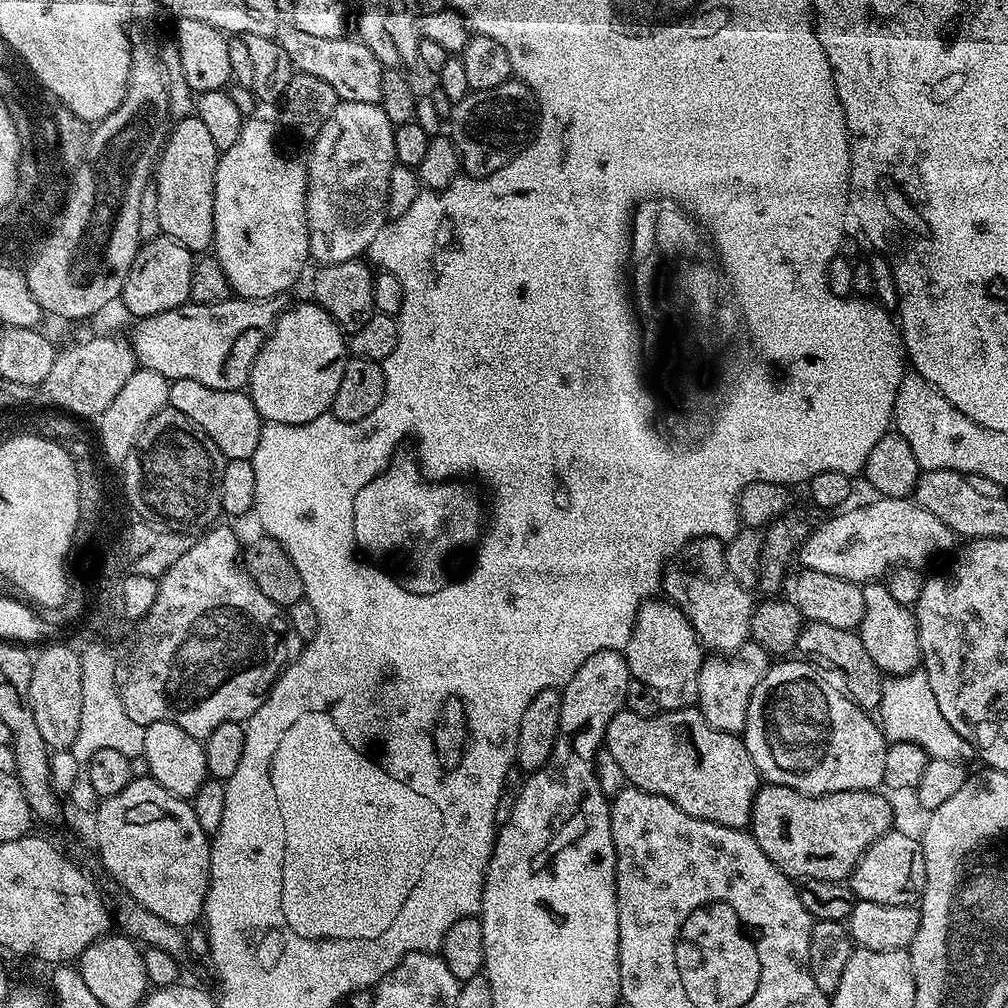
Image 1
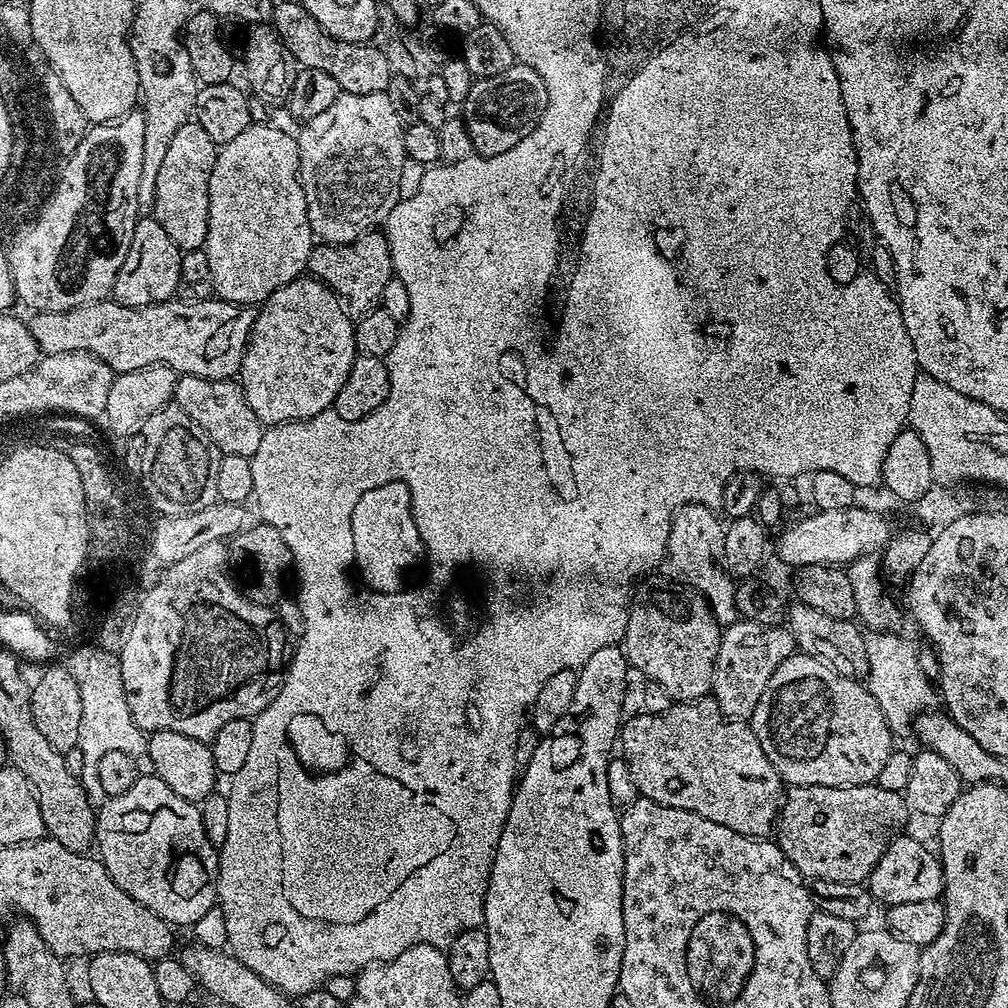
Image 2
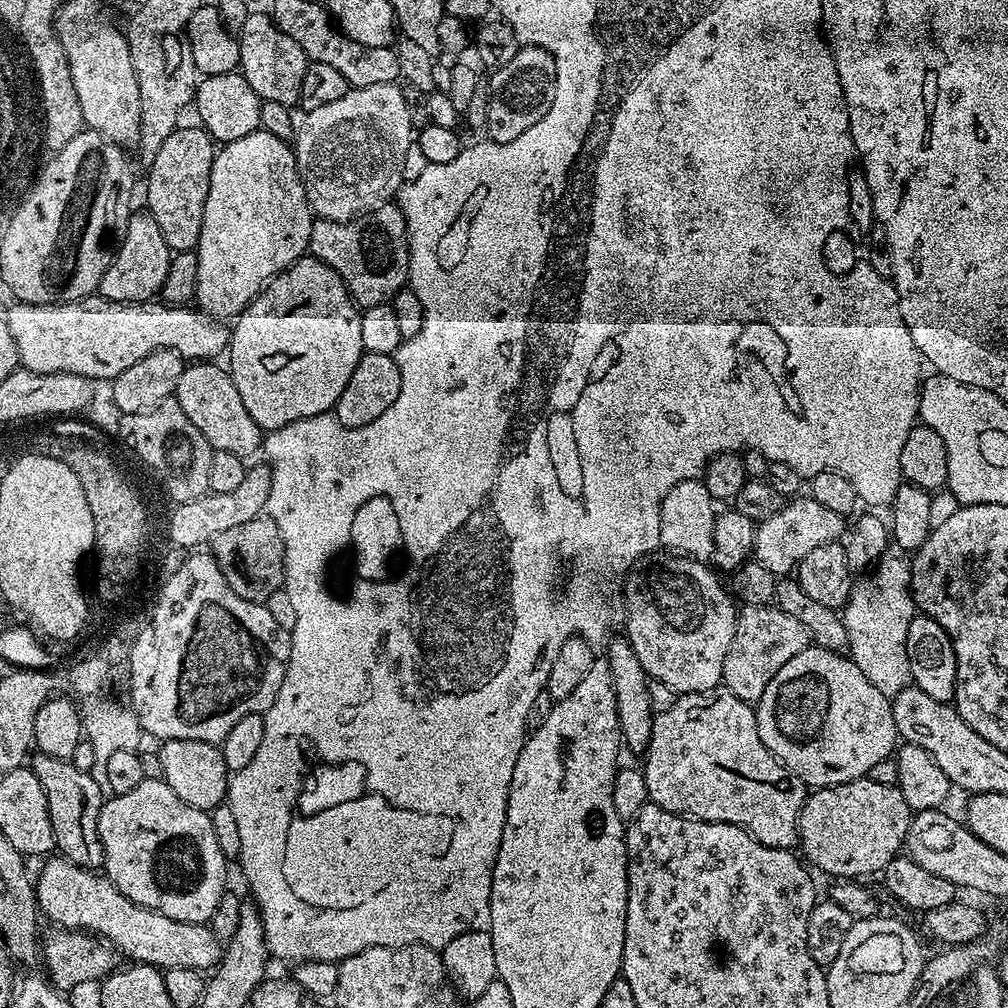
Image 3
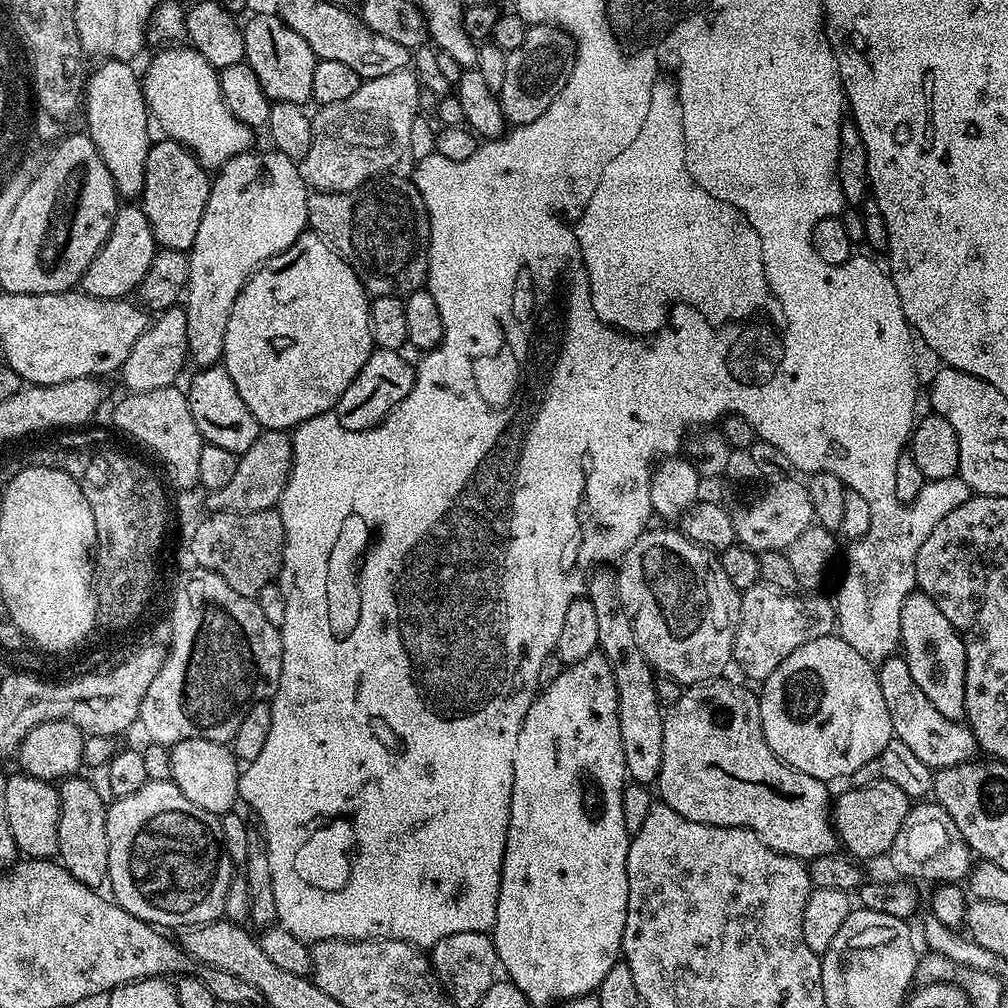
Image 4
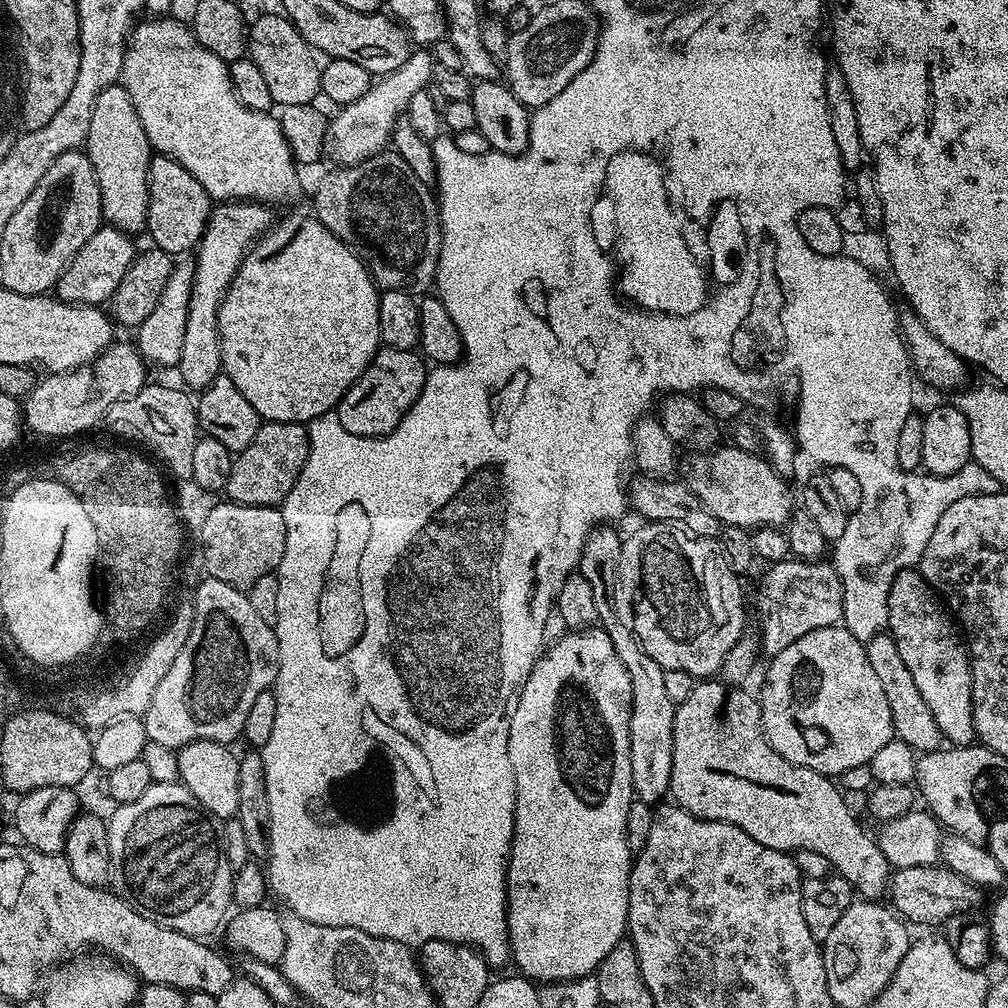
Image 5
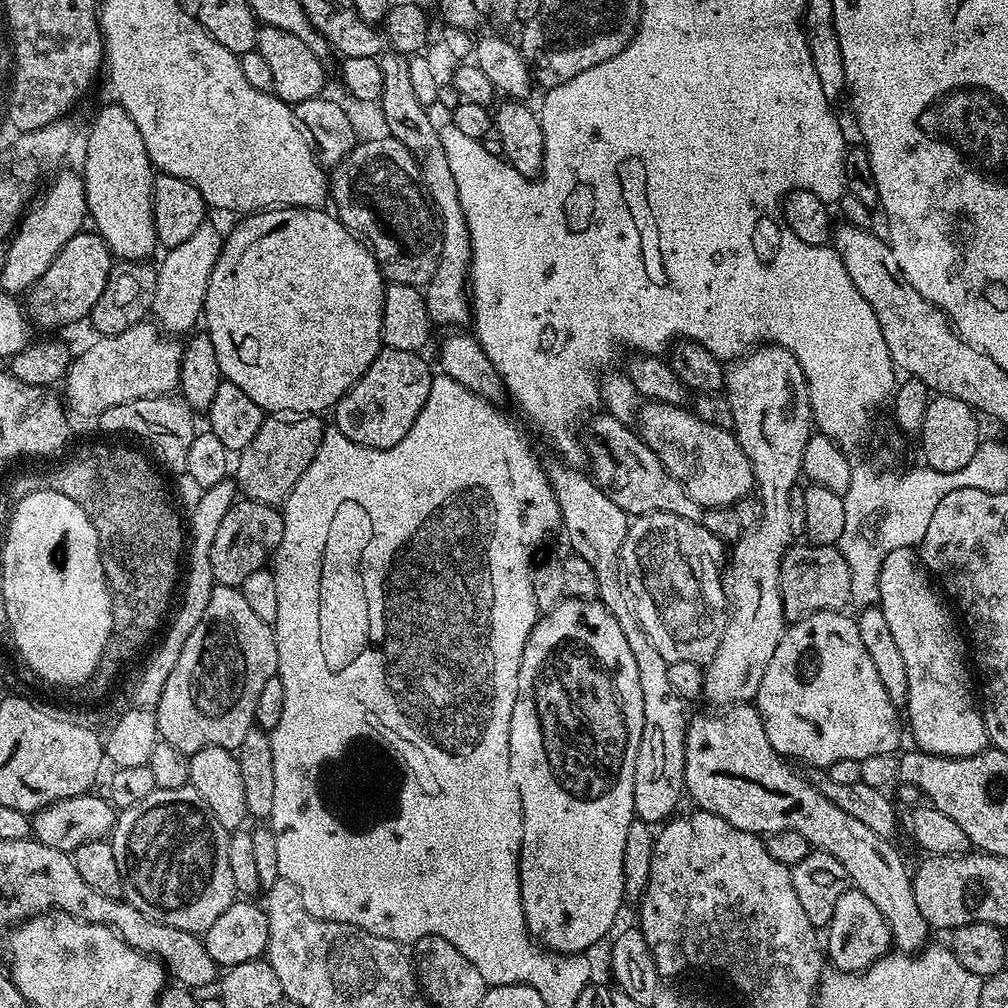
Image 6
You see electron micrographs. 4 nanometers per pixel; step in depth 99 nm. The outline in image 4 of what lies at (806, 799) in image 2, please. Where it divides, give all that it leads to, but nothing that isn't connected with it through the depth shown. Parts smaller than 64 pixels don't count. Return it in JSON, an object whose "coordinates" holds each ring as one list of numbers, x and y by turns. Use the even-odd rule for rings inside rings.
{"coordinates":[[886,779,861,788,849,787,847,791,837,800,835,797,830,808,837,841,842,845,843,851,857,861,872,860,875,856,883,857,890,850,894,838,898,838,902,822,906,822,910,797,898,790,894,782]]}

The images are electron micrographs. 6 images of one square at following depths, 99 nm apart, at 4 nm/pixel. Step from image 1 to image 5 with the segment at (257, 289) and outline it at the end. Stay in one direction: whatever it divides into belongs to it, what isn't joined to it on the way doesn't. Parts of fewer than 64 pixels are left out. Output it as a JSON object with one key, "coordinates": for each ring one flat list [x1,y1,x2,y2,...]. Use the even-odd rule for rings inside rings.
{"coordinates":[[230,200,213,207,204,237,194,252,196,273,190,294,190,314,186,314,186,334,182,341,182,354,178,371,179,383,185,389,199,394,214,378,222,374,222,354,218,334,218,310,234,274,239,270,249,248,272,227,273,209,267,204,251,200]]}

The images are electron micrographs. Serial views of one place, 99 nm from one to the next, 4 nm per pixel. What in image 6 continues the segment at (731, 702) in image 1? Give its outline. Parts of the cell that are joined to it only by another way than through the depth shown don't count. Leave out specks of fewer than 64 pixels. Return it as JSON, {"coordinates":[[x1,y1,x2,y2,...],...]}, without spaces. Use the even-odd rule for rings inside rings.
{"coordinates":[[793,545,783,558,779,572,779,588,783,598,784,616,795,622,802,615,819,611,841,611,852,601,850,570,837,545]]}

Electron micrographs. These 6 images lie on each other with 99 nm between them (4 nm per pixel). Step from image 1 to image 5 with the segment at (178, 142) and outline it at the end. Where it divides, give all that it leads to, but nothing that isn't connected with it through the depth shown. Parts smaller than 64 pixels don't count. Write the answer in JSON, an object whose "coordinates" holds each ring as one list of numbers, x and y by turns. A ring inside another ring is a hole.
{"coordinates":[[153,155,148,167,148,226,147,235,152,235,151,243,174,258,191,253,204,237,214,202,206,194,202,182,169,156]]}

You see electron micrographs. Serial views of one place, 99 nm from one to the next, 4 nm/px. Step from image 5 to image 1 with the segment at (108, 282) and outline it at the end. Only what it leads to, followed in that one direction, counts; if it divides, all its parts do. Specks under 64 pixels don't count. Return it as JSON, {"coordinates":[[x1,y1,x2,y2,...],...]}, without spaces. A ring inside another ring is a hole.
{"coordinates":[[163,234,153,240,143,241,120,291,120,300,125,310,135,318,143,318,189,303,193,259,194,254,189,248]]}

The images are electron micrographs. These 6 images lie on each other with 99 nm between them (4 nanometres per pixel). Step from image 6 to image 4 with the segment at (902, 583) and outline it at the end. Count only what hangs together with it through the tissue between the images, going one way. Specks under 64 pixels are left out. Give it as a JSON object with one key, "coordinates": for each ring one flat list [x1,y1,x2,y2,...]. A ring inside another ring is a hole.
{"coordinates":[[917,590,906,598,900,615,900,639,904,661,910,666,914,682,918,682,918,690,922,690,922,694,934,702,934,710,939,710,944,717,963,721,966,696,964,643,954,630,950,618,938,610,938,606,926,593]]}

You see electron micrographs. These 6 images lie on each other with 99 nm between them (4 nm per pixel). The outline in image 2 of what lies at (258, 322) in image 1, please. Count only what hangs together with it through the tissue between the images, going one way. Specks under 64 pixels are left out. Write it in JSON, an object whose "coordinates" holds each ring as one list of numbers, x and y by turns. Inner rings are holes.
{"coordinates":[[109,298,100,300,97,304,84,304,80,308,74,310,66,310,65,312,38,312,31,317,30,327,34,334,34,342,38,342,41,353,44,354,62,354,63,352,89,352,91,356,96,356,102,362,106,362,106,366,112,368,113,373,133,372,142,366,150,366,151,364,165,364,170,366,179,375,197,376,198,378,210,378,211,380,231,380,237,375,242,366,242,358,244,351,248,345,248,339,252,333,252,324,256,321,256,312,251,307,241,306,239,304,231,304,219,298,210,300,182,300,173,298,164,300,160,304,151,304,150,306,142,306,141,308,127,308,116,303,115,300]]}

